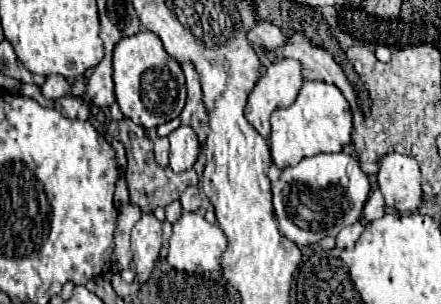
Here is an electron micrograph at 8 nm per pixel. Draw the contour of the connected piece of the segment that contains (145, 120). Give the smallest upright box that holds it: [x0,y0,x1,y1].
[114,30,186,128]

